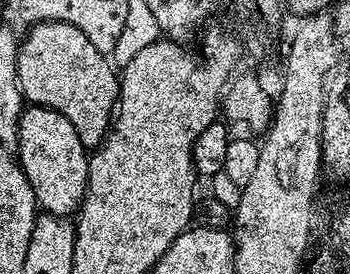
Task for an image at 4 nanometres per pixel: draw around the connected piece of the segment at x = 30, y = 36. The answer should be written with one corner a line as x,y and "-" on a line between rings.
40,22
31,25
21,39
18,47
18,83
22,89
22,97
27,103
36,106
47,106
60,116
64,116
76,128
76,136
87,148
96,148
106,137
118,105
118,83
120,81
116,70
110,67
111,59
105,53
98,51
88,40
88,36
80,32
71,23

